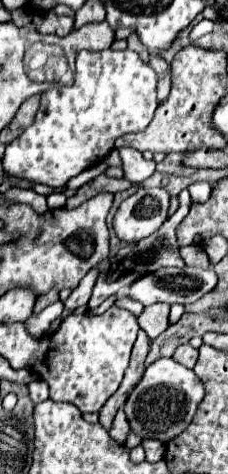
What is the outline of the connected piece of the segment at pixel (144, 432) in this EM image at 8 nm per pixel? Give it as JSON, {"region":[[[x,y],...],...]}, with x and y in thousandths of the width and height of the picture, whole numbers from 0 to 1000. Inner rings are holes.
{"region":[[[697,757],[636,778],[618,808],[601,808],[548,850],[575,909],[618,926],[697,926],[732,935],[838,892],[873,850],[890,846],[890,829],[890,808],[838,778],[785,770],[759,757]]]}

